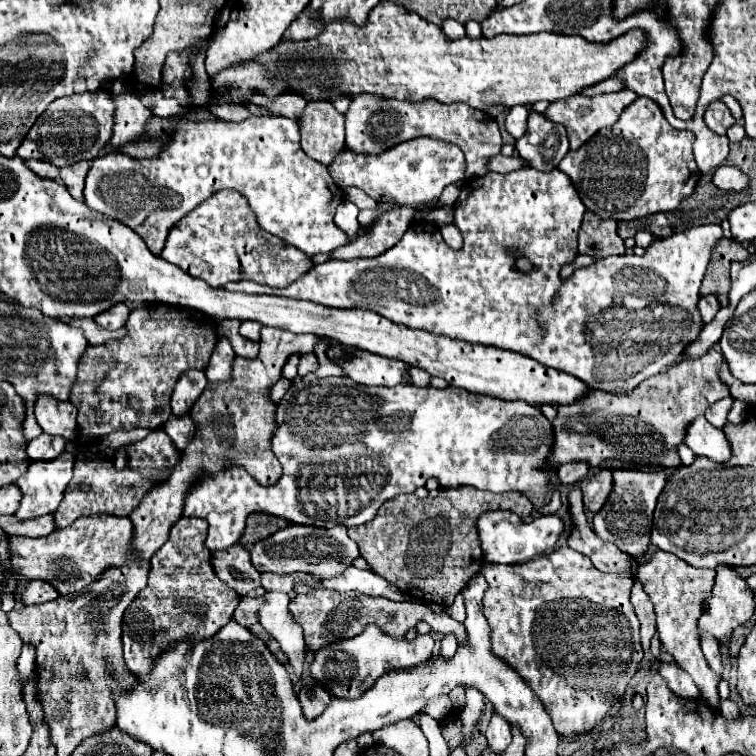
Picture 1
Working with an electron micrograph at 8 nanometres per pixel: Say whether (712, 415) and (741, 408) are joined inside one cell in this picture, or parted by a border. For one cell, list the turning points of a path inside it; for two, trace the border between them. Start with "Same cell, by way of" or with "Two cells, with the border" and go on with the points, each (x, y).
Two cells, with the border (727, 426), (726, 422), (728, 414), (730, 413), (731, 407), (733, 407), (736, 400)

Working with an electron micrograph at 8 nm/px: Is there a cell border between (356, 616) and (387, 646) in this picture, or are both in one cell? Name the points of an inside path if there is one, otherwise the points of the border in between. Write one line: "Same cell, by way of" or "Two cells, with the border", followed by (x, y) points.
Two cells, with the border (315, 652), (327, 645), (359, 636), (365, 630), (365, 627), (370, 624), (378, 625), (385, 633), (391, 634), (391, 637), (405, 636)

